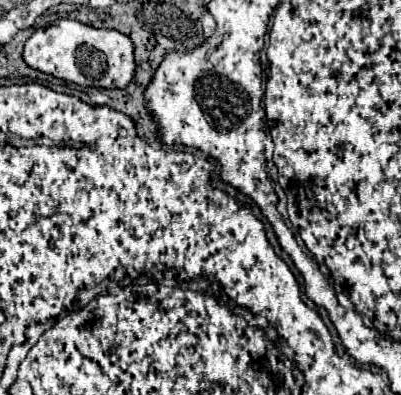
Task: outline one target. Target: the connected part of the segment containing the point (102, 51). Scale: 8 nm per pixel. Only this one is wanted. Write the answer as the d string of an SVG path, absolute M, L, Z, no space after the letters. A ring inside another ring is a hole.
M59 18L53 26L35 30L25 42L23 60L39 72L95 88L125 88L135 72L133 44L125 34L117 30L97 30L69 18Z

